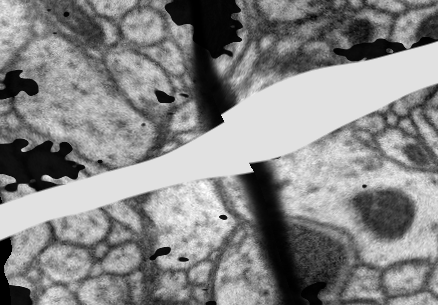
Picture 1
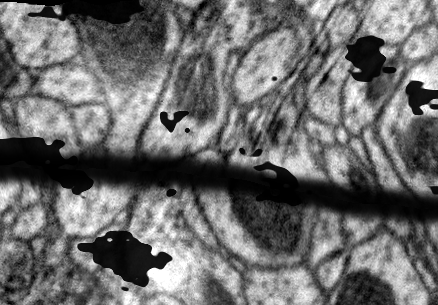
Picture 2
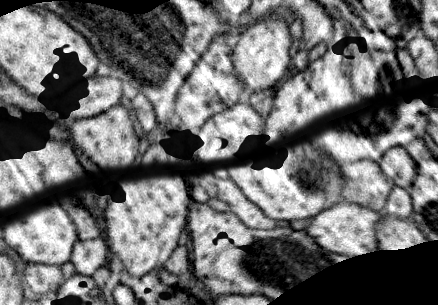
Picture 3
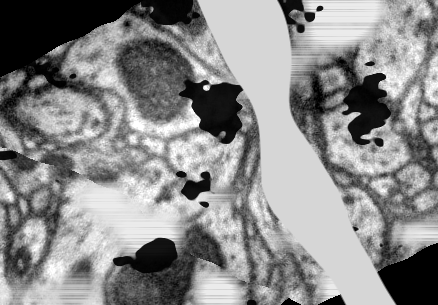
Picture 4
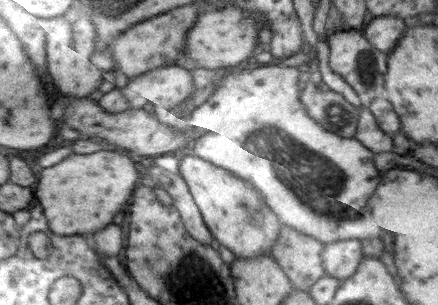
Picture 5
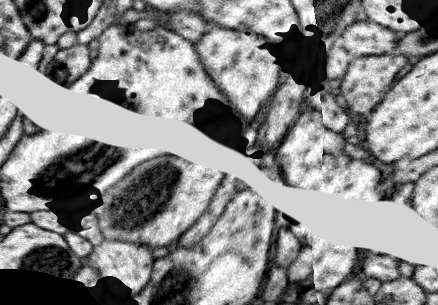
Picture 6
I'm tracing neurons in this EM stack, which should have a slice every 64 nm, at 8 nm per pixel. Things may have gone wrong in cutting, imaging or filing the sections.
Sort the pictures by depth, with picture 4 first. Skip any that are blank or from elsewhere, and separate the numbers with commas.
4, 1, 2, 6, 3, 5

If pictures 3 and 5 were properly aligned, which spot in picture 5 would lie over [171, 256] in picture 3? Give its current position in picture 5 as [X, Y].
[105, 230]

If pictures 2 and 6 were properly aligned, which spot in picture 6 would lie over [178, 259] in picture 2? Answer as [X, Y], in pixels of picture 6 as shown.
[205, 276]

